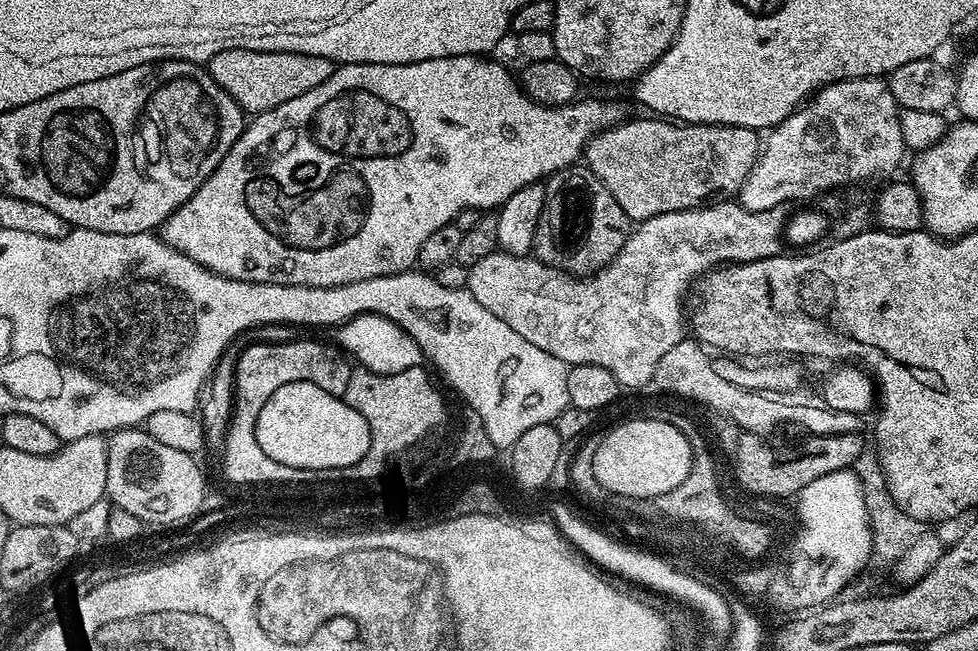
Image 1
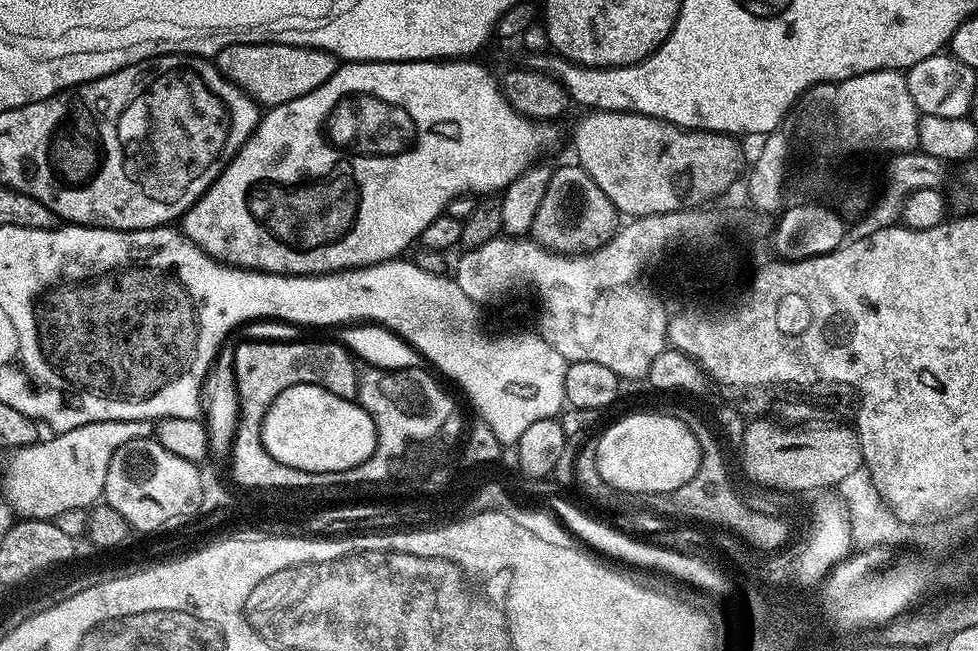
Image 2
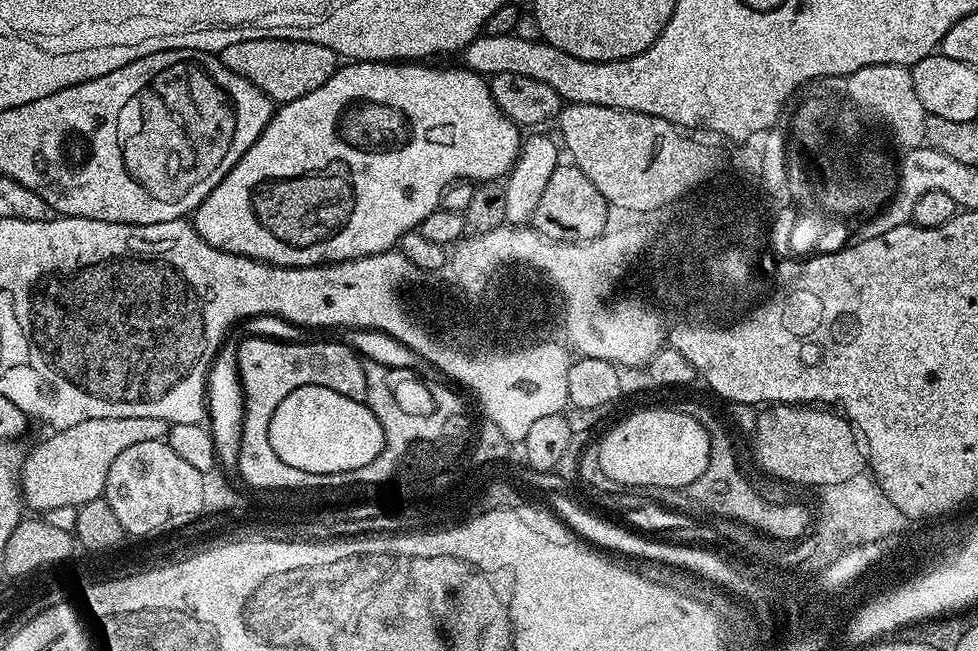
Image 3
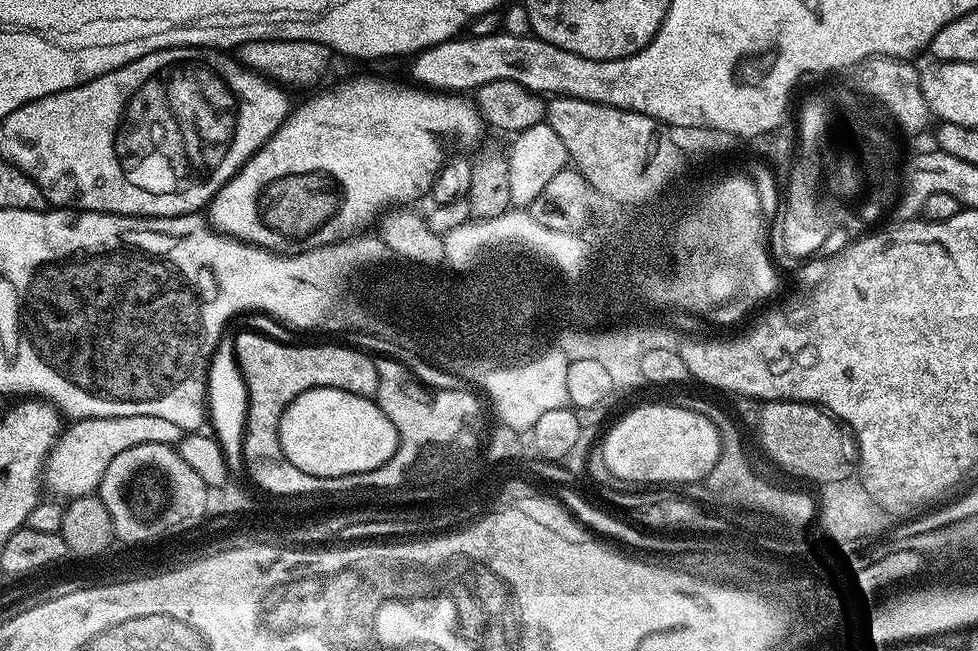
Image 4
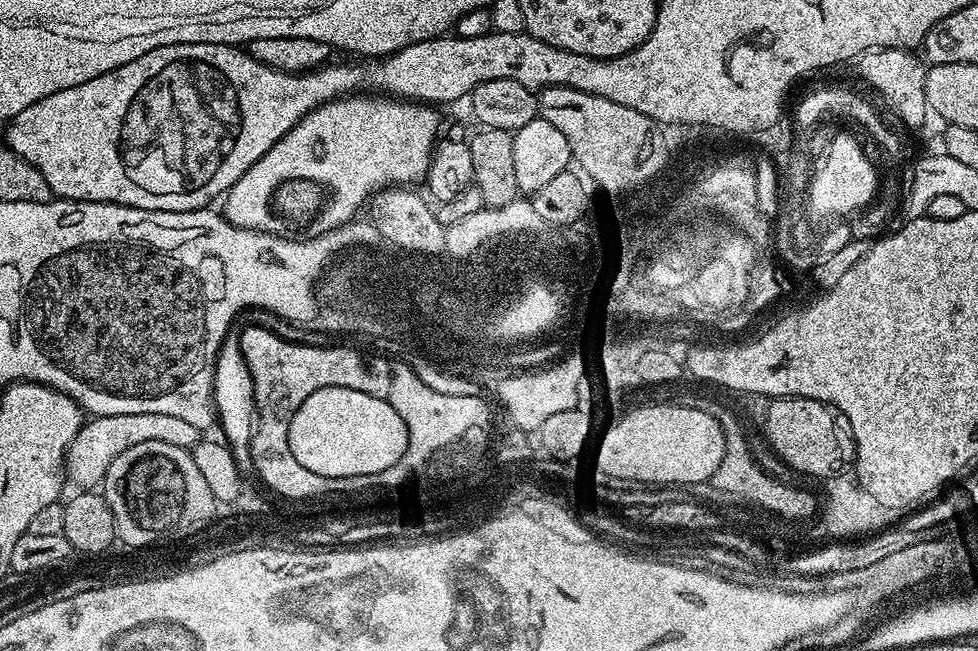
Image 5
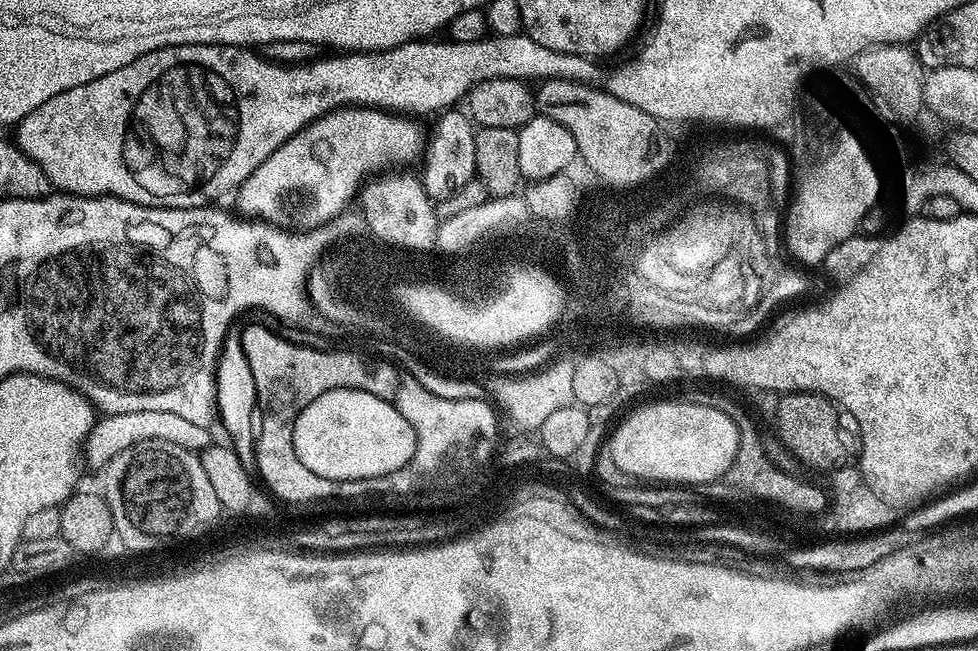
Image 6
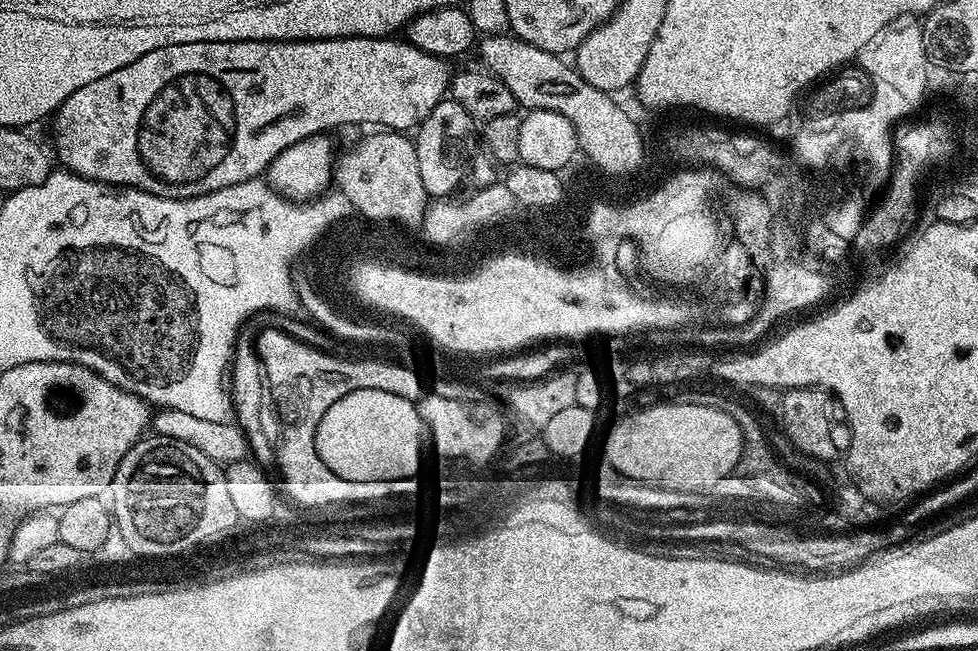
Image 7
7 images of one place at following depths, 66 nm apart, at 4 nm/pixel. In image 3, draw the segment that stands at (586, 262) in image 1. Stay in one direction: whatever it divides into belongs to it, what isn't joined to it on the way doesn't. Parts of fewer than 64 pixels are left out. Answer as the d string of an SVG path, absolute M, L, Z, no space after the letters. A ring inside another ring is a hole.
M571 162L557 164L554 174L550 174L550 182L546 182L546 191L538 202L538 210L534 210L530 221L531 227L546 239L563 242L583 242L596 240L605 235L608 224L610 205L603 194L582 174L582 170Z

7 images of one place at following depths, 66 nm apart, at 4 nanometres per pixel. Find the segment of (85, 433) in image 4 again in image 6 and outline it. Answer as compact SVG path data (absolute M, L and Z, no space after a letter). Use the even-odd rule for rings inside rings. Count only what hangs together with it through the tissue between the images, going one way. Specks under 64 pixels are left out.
M134 410L126 414L108 414L99 419L93 425L92 435L88 442L92 454L99 461L99 465L106 465L122 450L130 450L138 442L150 442L151 440L165 440L174 442L174 446L182 446L186 450L194 453L201 453L213 443L214 437L211 436L208 428L198 426L194 422L188 422L179 414L169 414L167 410Z

